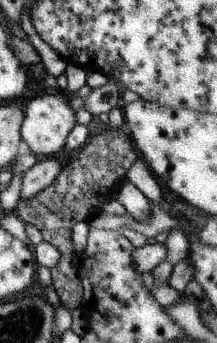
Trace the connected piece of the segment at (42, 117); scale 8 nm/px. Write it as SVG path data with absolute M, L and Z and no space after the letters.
M66 93L45 94L30 100L23 110L25 117L20 127L21 140L26 142L32 154L38 158L59 156L65 146L66 137L77 124L75 112L71 109L67 98L70 96Z

